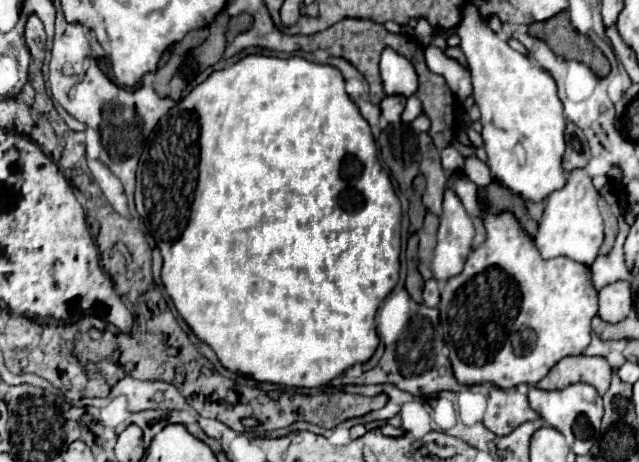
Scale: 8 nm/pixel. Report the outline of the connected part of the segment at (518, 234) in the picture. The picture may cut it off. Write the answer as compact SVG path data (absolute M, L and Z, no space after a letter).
M451 176L449 178L449 188L461 198L462 204L468 213L472 213L473 216L481 216L484 220L485 228L487 228L487 240L475 248L467 262L465 262L465 268L461 274L449 278L445 282L445 288L441 290L441 302L439 302L439 314L441 314L441 320L449 326L449 360L453 364L453 376L457 378L459 384L465 384L465 386L475 386L475 384L495 384L499 388L513 388L517 384L531 384L535 386L561 358L565 356L575 356L575 354L583 354L583 350L589 346L591 342L591 320L593 316L597 314L597 290L593 288L593 282L591 282L591 270L585 266L585 264L579 264L575 260L569 260L569 258L551 258L551 260L545 260L539 256L533 240L519 228L519 222L515 220L513 214L505 212L505 214L494 215L491 213L483 213L479 205L478 189L469 178L465 176Z

